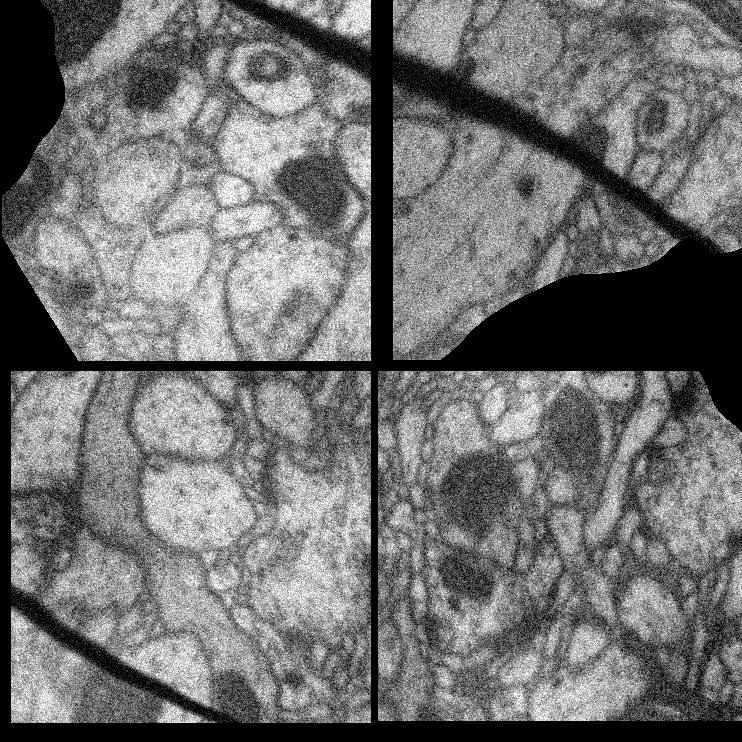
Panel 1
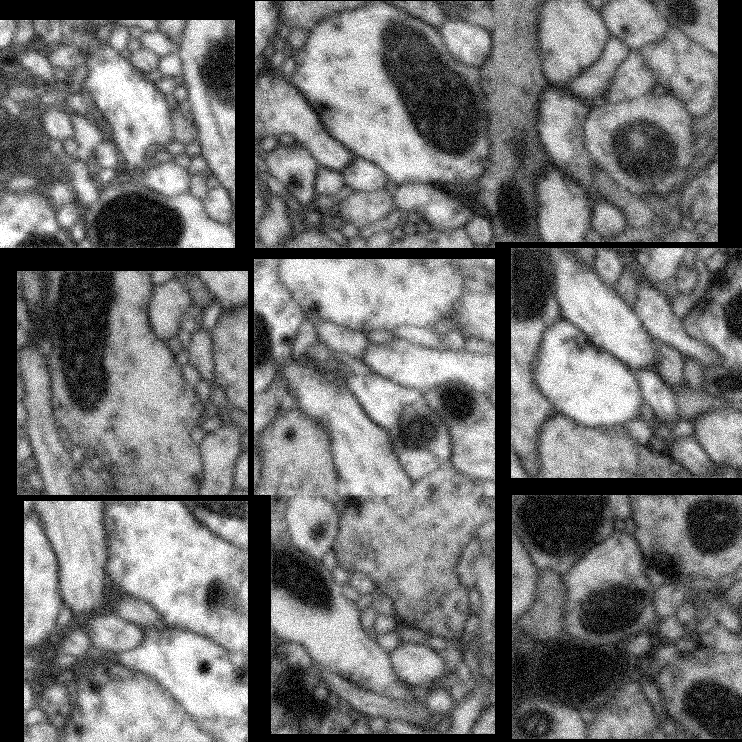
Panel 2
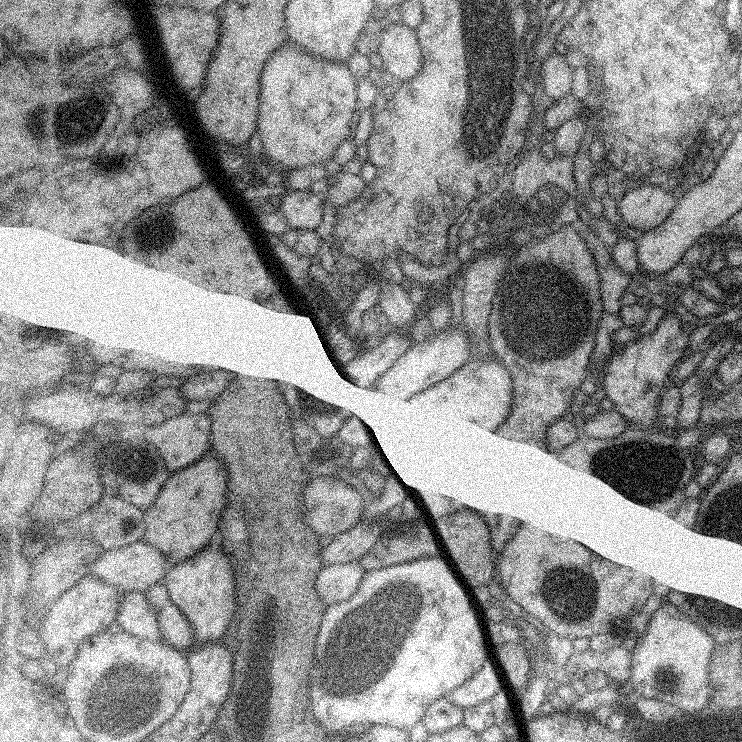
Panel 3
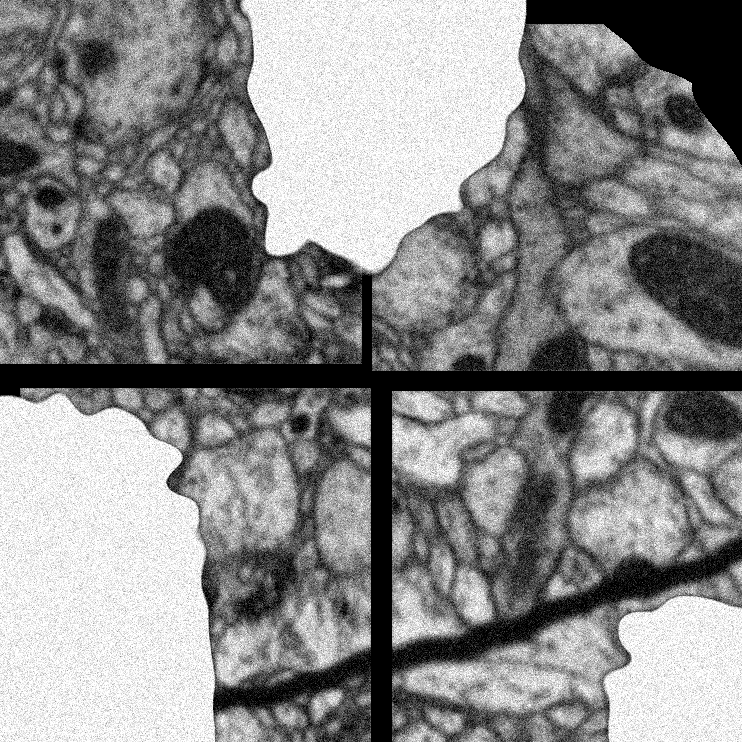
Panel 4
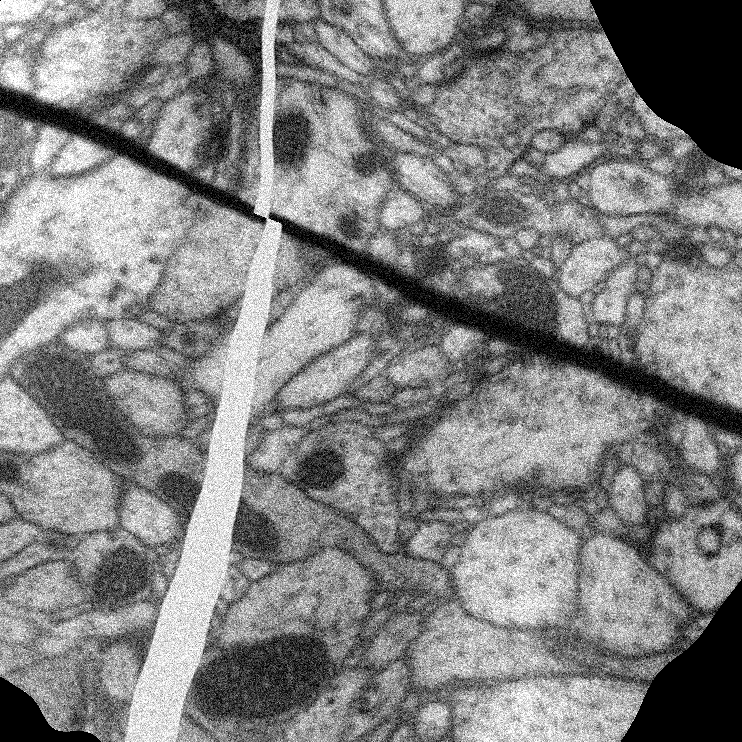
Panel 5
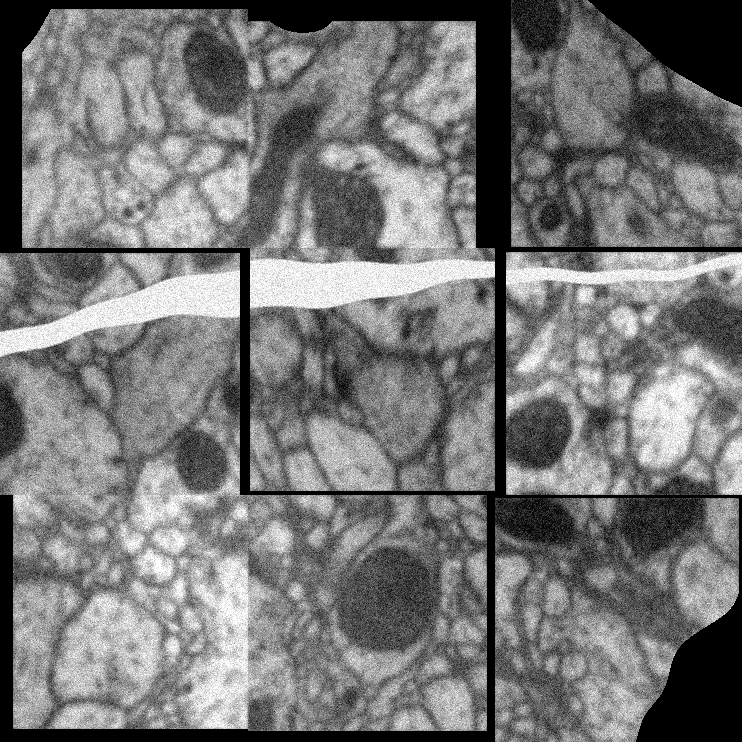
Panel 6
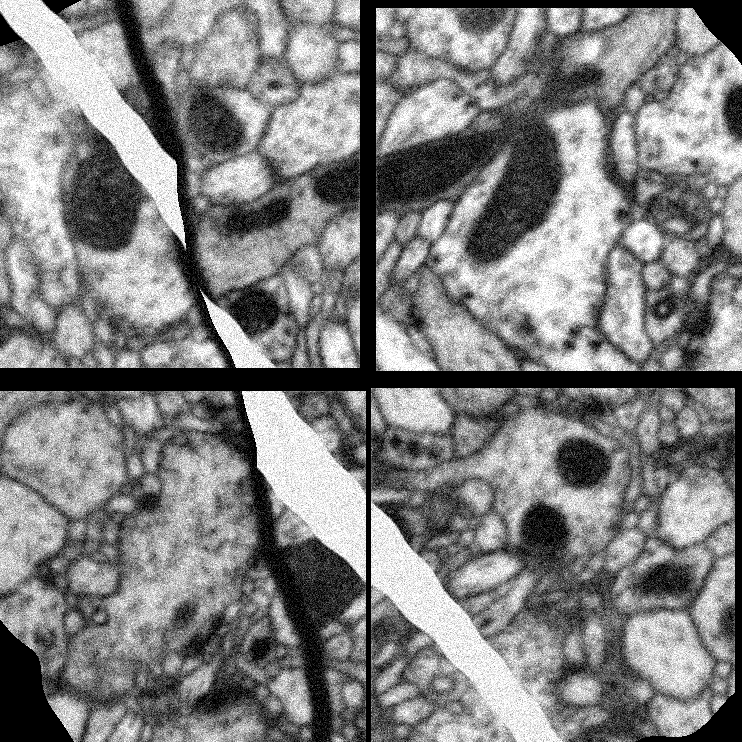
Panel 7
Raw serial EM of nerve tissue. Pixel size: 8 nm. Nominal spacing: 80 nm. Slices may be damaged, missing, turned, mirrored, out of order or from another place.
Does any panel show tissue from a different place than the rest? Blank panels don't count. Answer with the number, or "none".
none

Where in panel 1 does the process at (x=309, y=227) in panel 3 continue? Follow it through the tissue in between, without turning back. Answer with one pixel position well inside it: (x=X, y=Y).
(x=225, y=575)

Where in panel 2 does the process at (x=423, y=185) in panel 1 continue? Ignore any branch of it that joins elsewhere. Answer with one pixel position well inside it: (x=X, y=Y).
(x=569, y=35)

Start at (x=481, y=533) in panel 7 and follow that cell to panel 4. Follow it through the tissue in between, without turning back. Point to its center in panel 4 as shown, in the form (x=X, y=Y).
(x=211, y=429)

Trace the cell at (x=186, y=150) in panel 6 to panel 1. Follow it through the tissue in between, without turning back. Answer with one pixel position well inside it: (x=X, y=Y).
(x=235, y=191)

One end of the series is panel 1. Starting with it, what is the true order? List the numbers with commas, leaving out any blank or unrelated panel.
1, 4, 5, 7, 6, 3, 2

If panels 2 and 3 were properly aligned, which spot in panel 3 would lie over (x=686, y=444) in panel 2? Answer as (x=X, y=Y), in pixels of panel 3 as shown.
(x=381, y=513)

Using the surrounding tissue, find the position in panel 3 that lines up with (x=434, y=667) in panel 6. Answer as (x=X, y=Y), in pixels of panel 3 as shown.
(x=620, y=274)

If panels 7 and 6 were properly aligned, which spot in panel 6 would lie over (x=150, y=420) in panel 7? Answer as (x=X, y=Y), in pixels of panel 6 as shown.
(x=160, y=564)

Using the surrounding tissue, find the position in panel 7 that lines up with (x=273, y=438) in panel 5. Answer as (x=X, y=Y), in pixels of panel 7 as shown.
(x=301, y=283)

